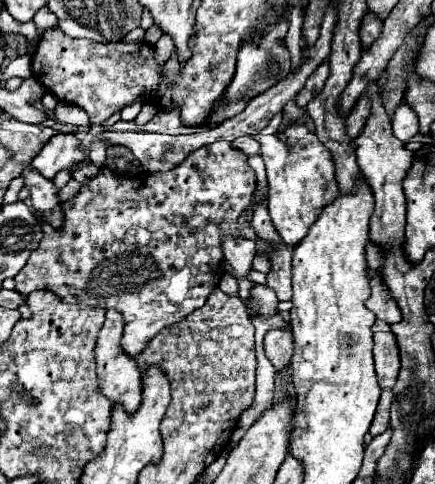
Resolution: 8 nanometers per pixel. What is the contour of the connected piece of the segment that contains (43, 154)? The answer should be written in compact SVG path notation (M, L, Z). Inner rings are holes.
M57 134L53 136L43 150L33 158L33 168L37 168L45 178L53 178L61 170L69 170L85 158L81 144L73 134Z

